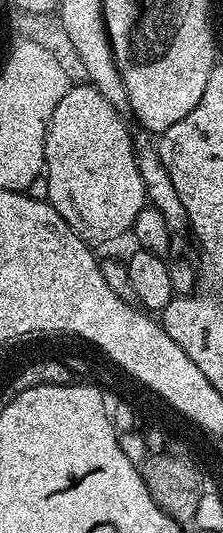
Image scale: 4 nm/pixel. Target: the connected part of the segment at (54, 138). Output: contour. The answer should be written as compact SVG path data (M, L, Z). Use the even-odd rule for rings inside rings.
M82 82L82 84L74 83L67 90L67 94L63 94L63 98L59 98L59 106L55 106L55 114L51 114L49 125L47 126L47 134L45 135L45 171L43 173L43 184L45 180L46 192L44 192L44 195L47 197L49 205L69 223L71 230L75 230L75 234L79 234L82 240L90 246L105 244L108 240L117 240L124 232L126 235L132 229L135 218L139 216L139 210L143 210L147 206L143 178L139 176L137 155L133 149L134 133L132 131L129 132L130 121L128 119L125 121L121 116L124 116L122 109L111 106L111 102L107 102L107 98L103 98L103 94L92 84L88 82Z

